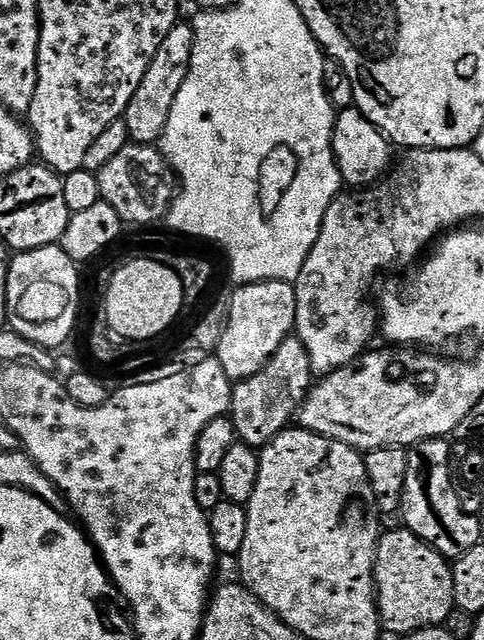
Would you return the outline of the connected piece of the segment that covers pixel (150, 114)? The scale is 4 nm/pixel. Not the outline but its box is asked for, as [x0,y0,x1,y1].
[122,24,193,146]

